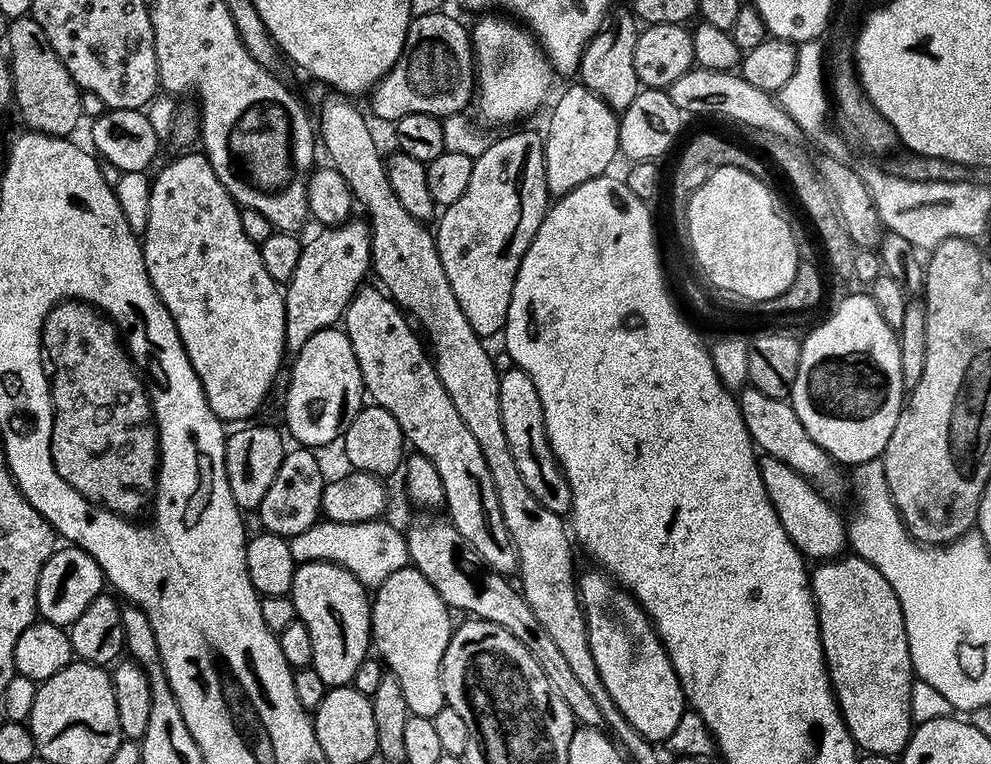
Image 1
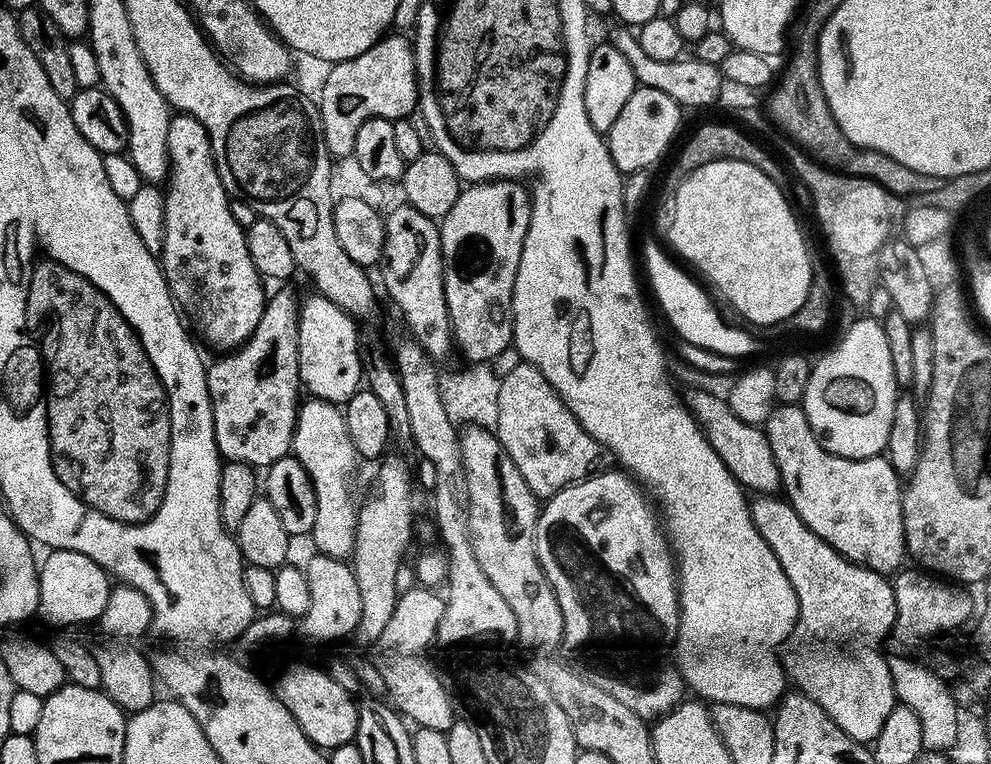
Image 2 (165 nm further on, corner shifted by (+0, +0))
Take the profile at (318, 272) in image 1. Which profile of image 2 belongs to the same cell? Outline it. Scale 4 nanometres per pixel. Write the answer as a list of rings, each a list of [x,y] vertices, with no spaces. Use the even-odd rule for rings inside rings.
[[[280,286],[276,293],[267,297],[264,313],[254,334],[239,348],[229,351],[221,360],[207,365],[208,393],[214,418],[216,448],[225,461],[233,460],[250,464],[257,470],[266,470],[278,458],[292,452],[292,439],[296,431],[296,403],[302,396],[300,363],[298,362],[298,322],[301,301],[296,300],[288,286]]]

